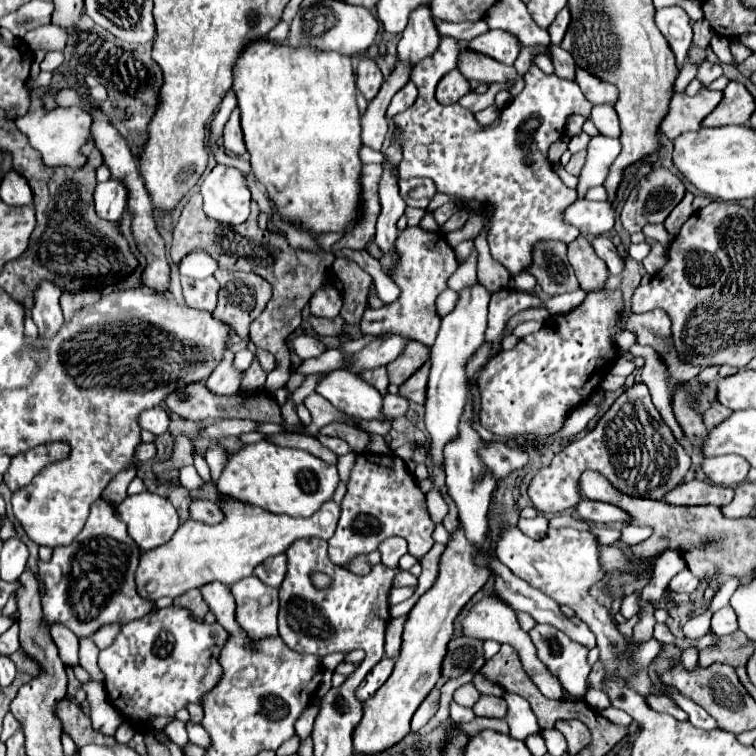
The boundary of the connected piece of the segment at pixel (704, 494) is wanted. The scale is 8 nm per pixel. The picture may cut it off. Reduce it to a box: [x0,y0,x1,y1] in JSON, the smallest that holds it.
[665,481,735,507]

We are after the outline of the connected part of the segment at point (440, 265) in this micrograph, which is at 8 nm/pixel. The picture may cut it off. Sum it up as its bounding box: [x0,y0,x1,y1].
[361,227,459,347]

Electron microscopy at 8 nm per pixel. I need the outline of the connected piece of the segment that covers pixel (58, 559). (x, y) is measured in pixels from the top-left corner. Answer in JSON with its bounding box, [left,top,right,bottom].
[37,499,155,637]

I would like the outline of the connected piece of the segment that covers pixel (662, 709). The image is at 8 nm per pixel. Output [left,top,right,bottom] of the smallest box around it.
[647,695,687,721]

